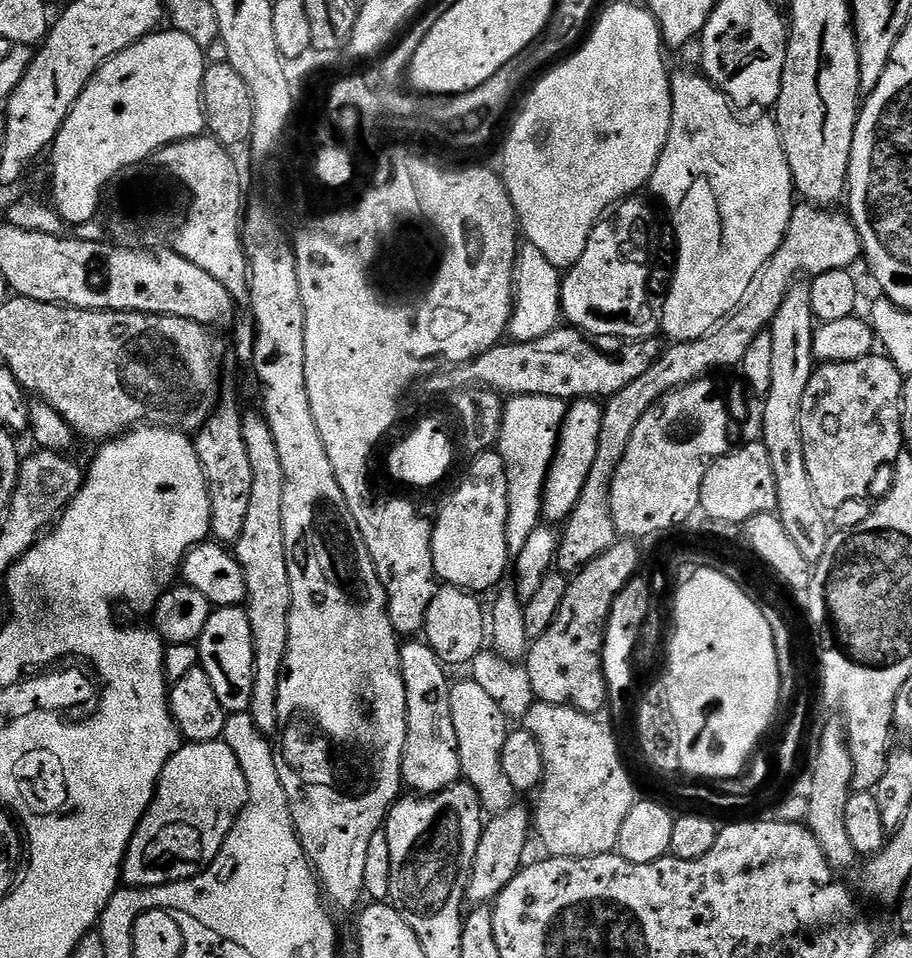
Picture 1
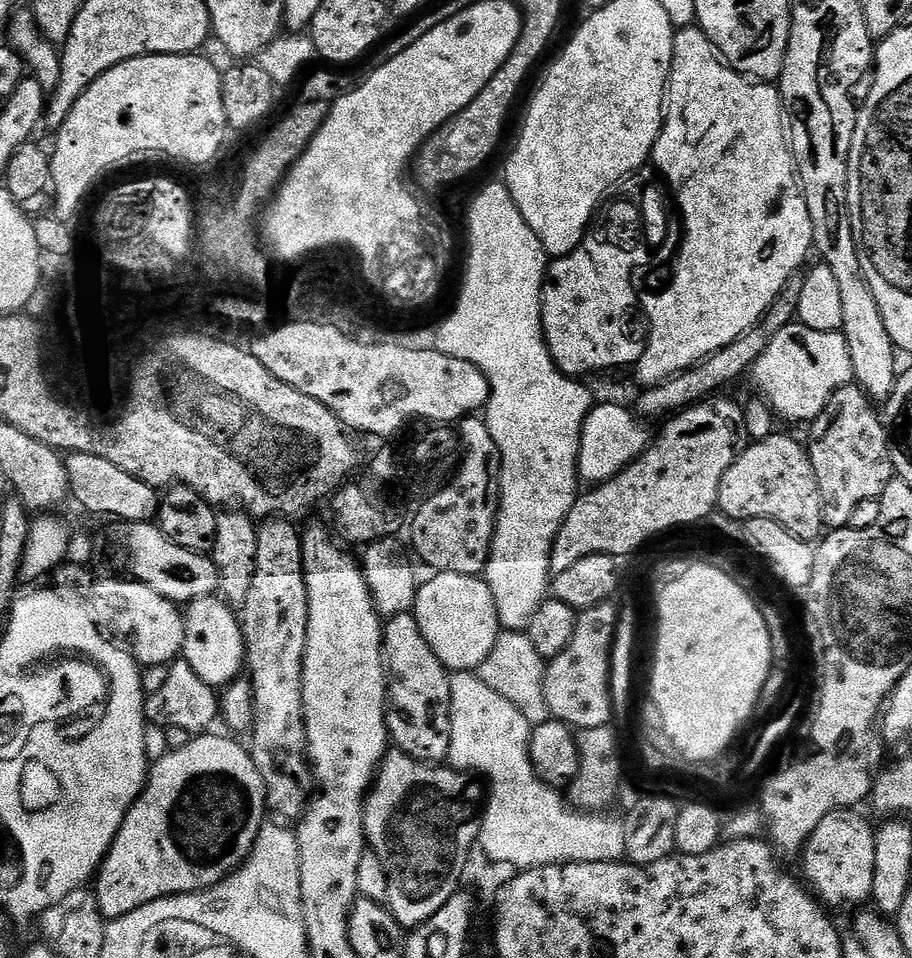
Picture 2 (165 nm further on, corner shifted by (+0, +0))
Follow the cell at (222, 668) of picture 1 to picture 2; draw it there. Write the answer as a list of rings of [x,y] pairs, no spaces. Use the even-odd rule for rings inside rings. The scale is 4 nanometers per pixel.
[[[219,595],[193,600],[183,609],[186,638],[182,659],[211,688],[223,690],[245,671],[246,653],[239,615]]]

